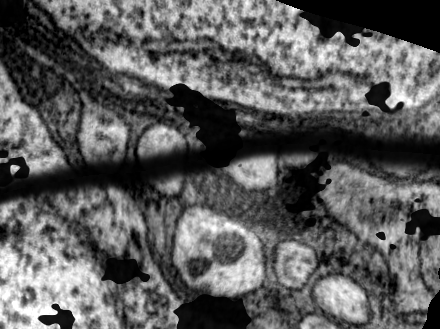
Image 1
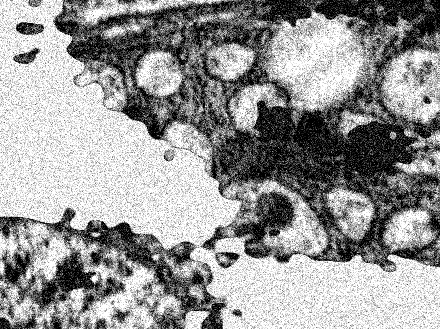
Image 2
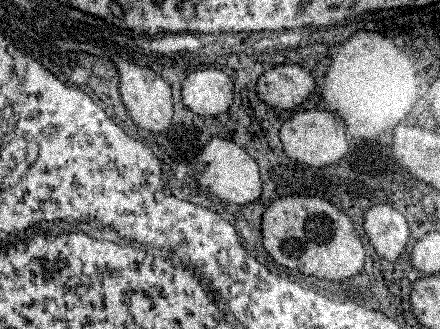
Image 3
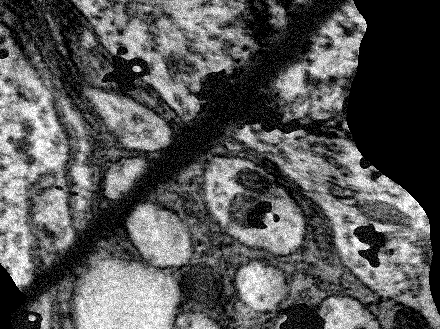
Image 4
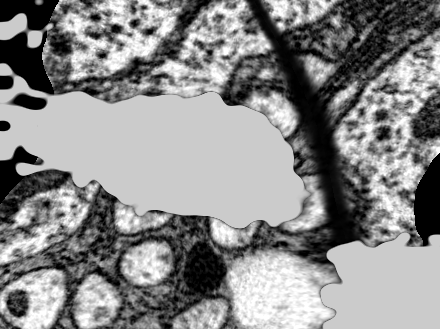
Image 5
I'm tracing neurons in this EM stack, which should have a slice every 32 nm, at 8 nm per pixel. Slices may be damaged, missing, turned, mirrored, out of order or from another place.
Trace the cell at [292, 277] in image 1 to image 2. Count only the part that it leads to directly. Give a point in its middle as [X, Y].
[353, 210]

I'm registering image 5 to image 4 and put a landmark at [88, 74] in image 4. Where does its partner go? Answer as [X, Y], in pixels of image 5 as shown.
[335, 55]

